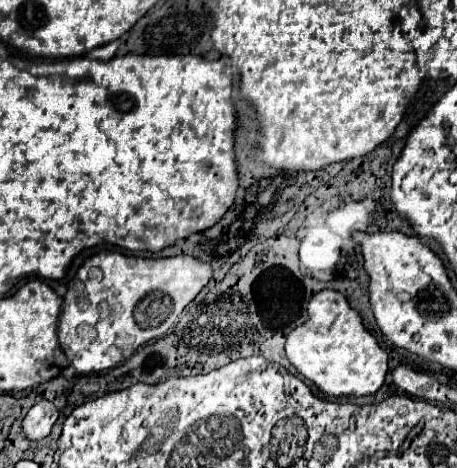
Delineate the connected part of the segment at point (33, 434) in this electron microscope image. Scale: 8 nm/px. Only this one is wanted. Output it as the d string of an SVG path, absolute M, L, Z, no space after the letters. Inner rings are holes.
M41 397L25 415L23 419L23 431L25 431L25 437L27 441L41 441L43 437L47 437L51 433L51 427L53 423L57 421L59 417L59 411L57 407Z

